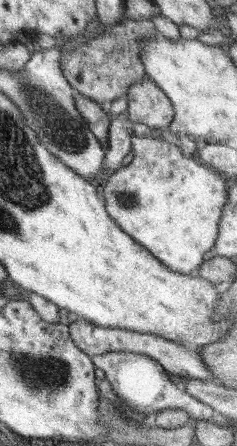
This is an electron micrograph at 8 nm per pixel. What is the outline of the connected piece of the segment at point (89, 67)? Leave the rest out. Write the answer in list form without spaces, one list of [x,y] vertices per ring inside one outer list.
[[[151,18],[141,19],[139,21],[133,19],[125,19],[117,25],[115,25],[108,32],[101,33],[97,31],[92,36],[89,36],[88,42],[75,49],[75,51],[66,52],[60,58],[60,67],[65,78],[69,81],[69,84],[75,90],[83,94],[84,97],[93,100],[101,105],[109,105],[113,101],[121,98],[127,97],[129,87],[136,82],[141,82],[147,78],[146,70],[144,64],[141,60],[141,46],[139,46],[139,39],[149,39],[149,37],[161,37],[162,34],[159,33]]]

